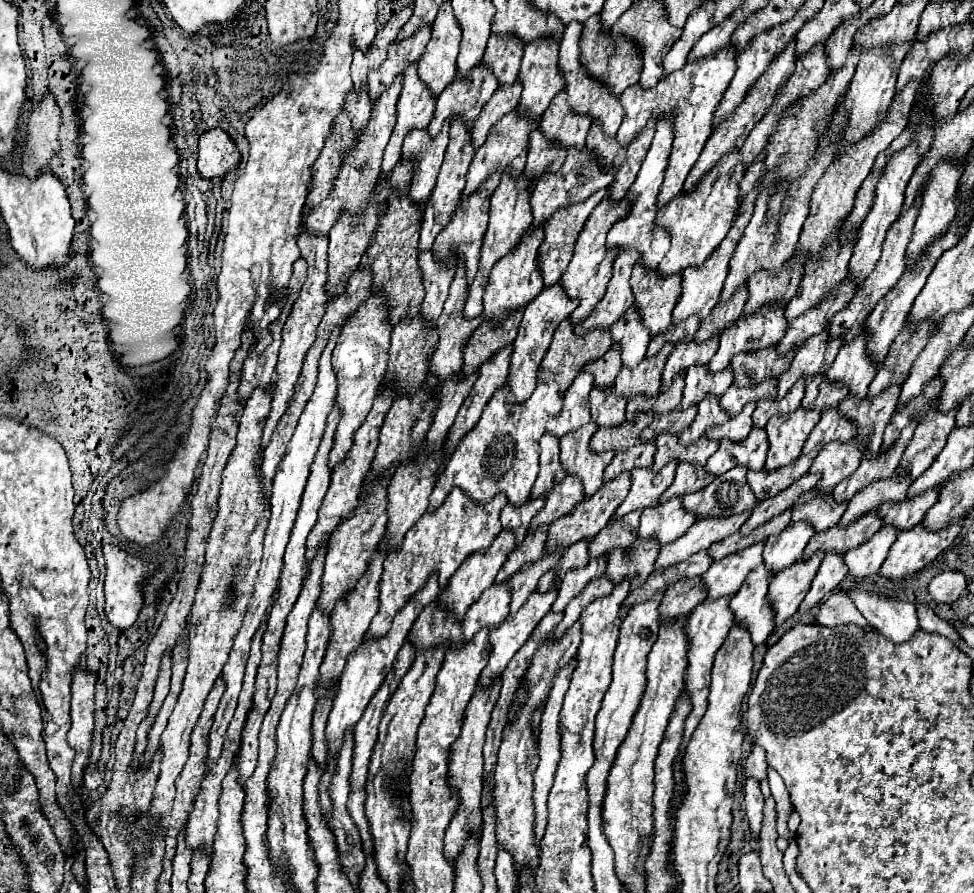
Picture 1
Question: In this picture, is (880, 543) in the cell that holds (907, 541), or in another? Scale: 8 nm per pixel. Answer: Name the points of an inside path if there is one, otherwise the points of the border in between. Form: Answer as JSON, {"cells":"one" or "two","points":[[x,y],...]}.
{"cells":"two","points":[[879,573],[884,560],[888,557],[890,548],[896,541],[897,531]]}

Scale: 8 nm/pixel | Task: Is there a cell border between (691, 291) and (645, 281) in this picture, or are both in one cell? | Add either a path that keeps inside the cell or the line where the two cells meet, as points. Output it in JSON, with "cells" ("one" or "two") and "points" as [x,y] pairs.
{"cells":"two","points":[[672,324],[673,311],[675,305],[679,302],[680,282],[683,281],[682,273]]}

